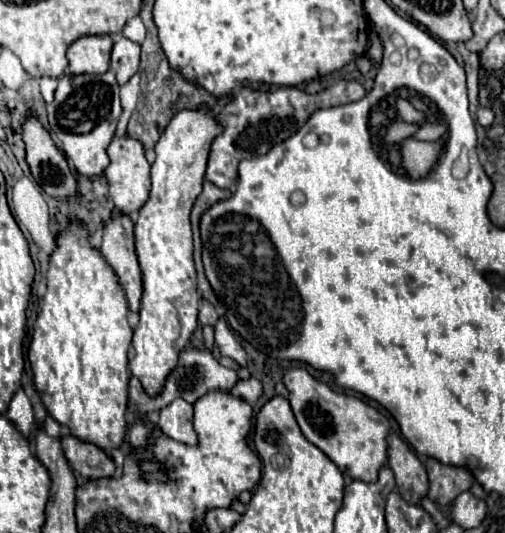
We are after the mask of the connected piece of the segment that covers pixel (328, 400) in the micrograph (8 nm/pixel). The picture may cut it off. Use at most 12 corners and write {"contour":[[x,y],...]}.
{"contour":[[304,367],[282,381],[304,437],[376,481],[386,415]]}

